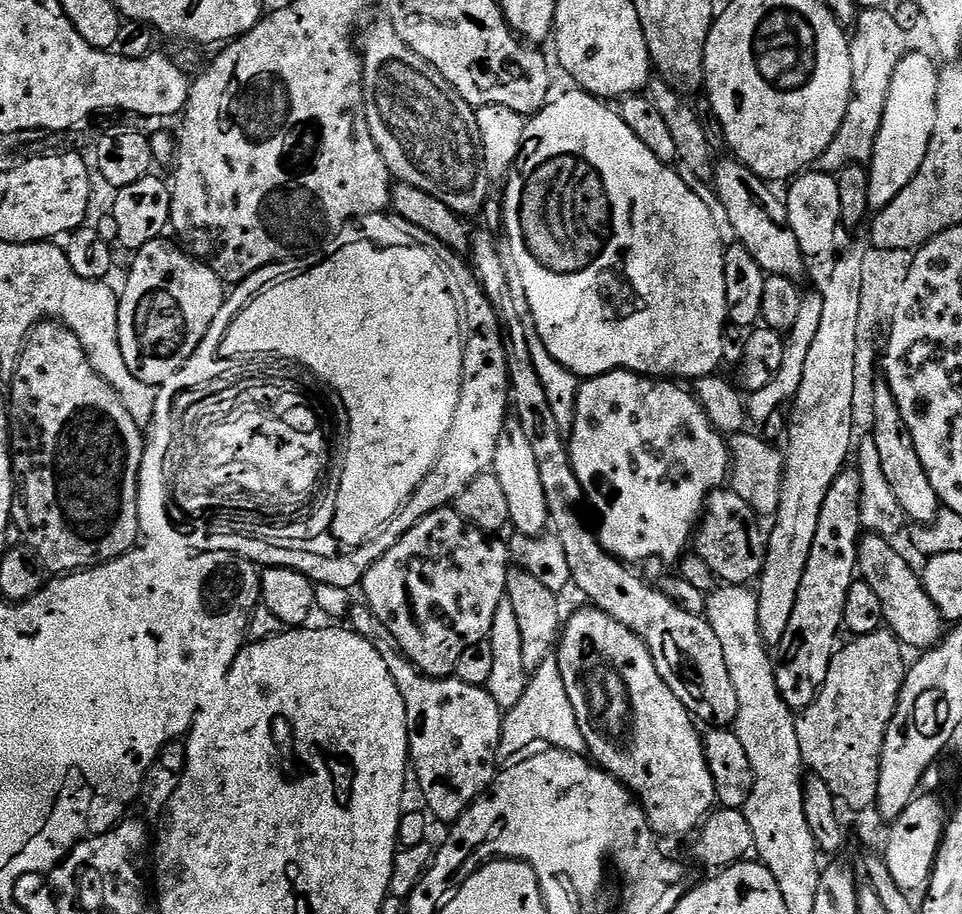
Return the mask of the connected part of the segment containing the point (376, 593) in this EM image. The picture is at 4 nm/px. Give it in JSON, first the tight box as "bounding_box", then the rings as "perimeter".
{"bounding_box":[362,506,510,678],"perimeter":[[[441,506],[426,512],[422,519],[411,525],[406,531],[403,531],[397,537],[397,540],[389,545],[386,554],[380,556],[380,559],[364,573],[362,589],[364,588],[364,596],[368,599],[368,604],[372,607],[373,614],[388,627],[388,632],[396,639],[397,646],[420,667],[417,669],[425,676],[448,678],[455,673],[456,667],[462,657],[465,656],[467,649],[481,645],[491,635],[494,614],[497,613],[497,608],[502,600],[505,599],[507,593],[507,582],[510,575],[508,564],[510,565],[510,553],[505,541],[500,542],[498,538],[489,536],[483,530],[479,530],[478,527],[469,524],[467,520],[462,519],[456,512],[455,507]]]}

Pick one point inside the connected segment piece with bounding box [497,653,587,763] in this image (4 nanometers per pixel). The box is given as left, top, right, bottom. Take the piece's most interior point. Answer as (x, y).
(544, 711)

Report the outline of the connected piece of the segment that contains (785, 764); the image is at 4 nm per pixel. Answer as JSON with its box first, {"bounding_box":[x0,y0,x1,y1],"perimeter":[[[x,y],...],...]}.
{"bounding_box":[706,584,798,780],"perimeter":[[[738,584],[720,587],[724,588],[707,593],[706,619],[714,634],[718,634],[718,642],[722,642],[726,666],[738,694],[740,715],[736,718],[735,734],[742,742],[752,768],[760,768],[759,777],[764,776],[764,780],[796,780],[796,764],[792,764],[792,760],[796,760],[798,736],[792,736],[794,724],[788,724],[790,712],[784,712],[786,701],[780,704],[782,700],[776,700],[779,690],[774,660],[768,657],[769,649],[760,634],[760,602],[757,593],[753,589],[751,592],[748,586]]]}

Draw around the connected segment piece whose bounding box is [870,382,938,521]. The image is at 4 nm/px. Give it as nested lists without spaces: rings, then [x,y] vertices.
[[[884,382],[877,383],[874,390],[874,422],[870,426],[870,436],[878,446],[878,458],[882,458],[882,474],[886,474],[886,482],[890,482],[894,498],[898,498],[905,517],[931,521],[938,512],[938,497],[932,489],[928,471],[918,458],[918,450],[898,410],[894,394]]]

